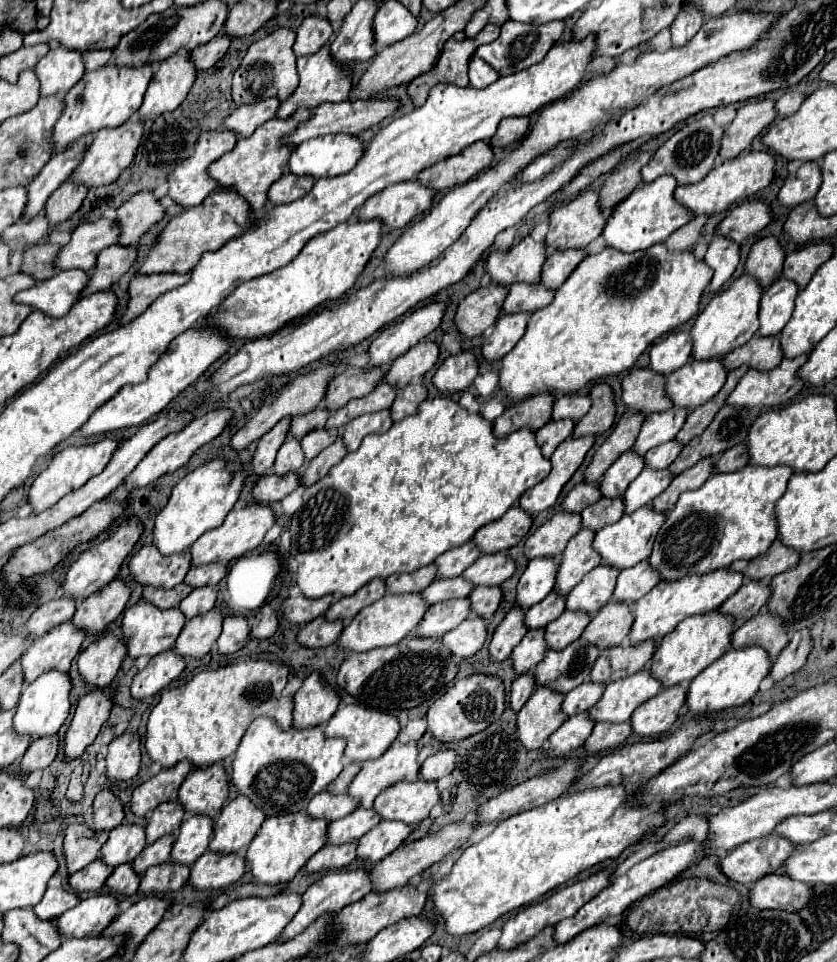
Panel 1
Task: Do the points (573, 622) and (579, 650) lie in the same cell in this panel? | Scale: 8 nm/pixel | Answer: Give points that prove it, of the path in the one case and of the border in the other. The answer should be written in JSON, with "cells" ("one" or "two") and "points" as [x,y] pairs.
{"cells":"two","points":[[547,650],[565,649],[566,647],[568,647],[568,645],[570,645],[570,643],[573,643],[574,641],[577,641],[579,638],[581,638]]}

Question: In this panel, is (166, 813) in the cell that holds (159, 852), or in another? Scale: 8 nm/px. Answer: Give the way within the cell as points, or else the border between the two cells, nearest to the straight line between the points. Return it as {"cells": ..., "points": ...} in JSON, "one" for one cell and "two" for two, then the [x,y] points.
{"cells":"two","points":[[147,844],[153,845],[158,839],[160,839],[160,837],[163,837],[164,835],[175,834]]}

